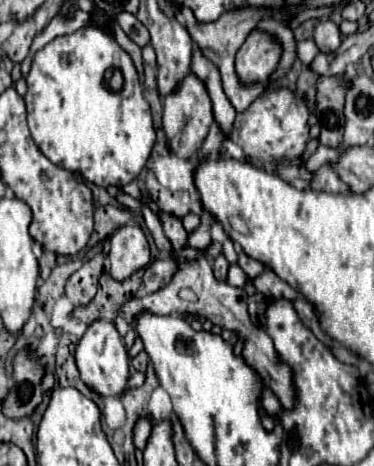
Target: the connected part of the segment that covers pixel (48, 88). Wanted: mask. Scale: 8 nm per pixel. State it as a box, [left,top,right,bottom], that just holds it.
[25,24,155,188]

